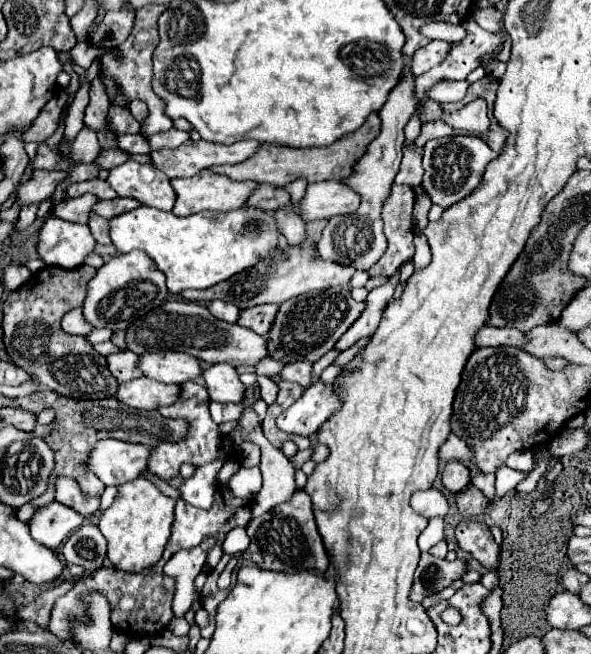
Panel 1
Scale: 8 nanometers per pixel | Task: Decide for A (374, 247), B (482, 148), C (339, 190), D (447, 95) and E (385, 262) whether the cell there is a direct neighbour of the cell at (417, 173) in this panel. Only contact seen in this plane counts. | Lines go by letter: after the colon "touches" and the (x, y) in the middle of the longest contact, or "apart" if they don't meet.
A: touches (399, 165)
B: touches (422, 167)
C: apart
D: apart
E: touches (405, 184)

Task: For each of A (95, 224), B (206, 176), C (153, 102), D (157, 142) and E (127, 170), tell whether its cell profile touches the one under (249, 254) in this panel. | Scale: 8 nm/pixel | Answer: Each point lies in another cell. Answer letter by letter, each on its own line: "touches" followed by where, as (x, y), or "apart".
A: touches (109, 232)
B: touches (205, 210)
C: apart
D: apart
E: touches (156, 208)

